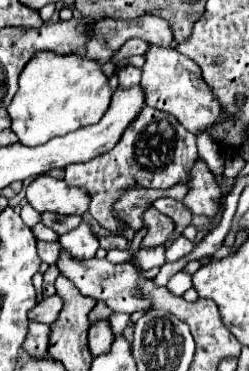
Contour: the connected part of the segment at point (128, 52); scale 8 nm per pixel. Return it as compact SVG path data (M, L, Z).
M137 38L127 40L127 42L113 54L111 62L117 64L117 62L121 62L121 60L125 60L125 58L135 56L135 54L145 54L145 48L147 48L147 42L143 42L143 40L137 40Z

